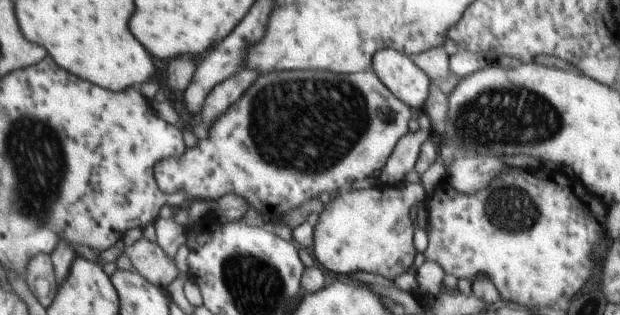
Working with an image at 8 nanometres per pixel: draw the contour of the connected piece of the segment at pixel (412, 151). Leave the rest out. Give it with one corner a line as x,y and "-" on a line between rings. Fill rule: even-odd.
423,110
419,111
417,121
418,128
415,132
409,132
397,139
391,154
381,167
378,185
397,185
404,182
403,176
407,172
413,170
421,145
432,132
430,120

